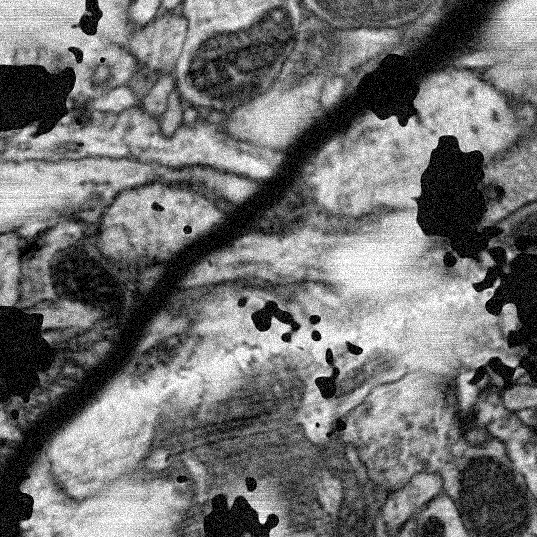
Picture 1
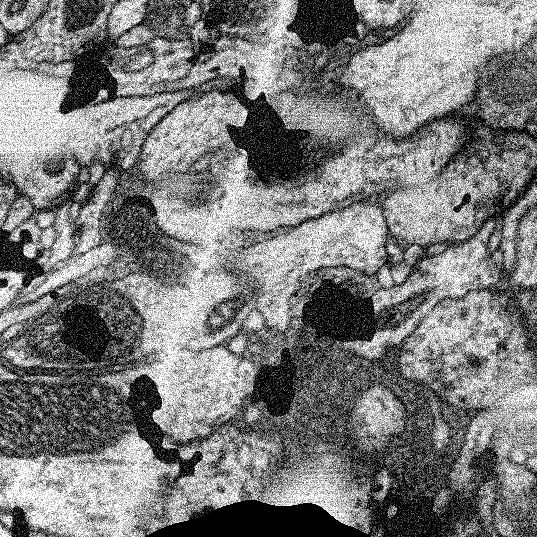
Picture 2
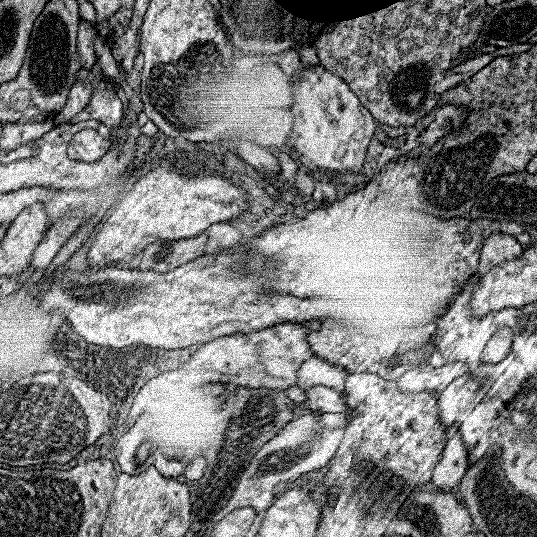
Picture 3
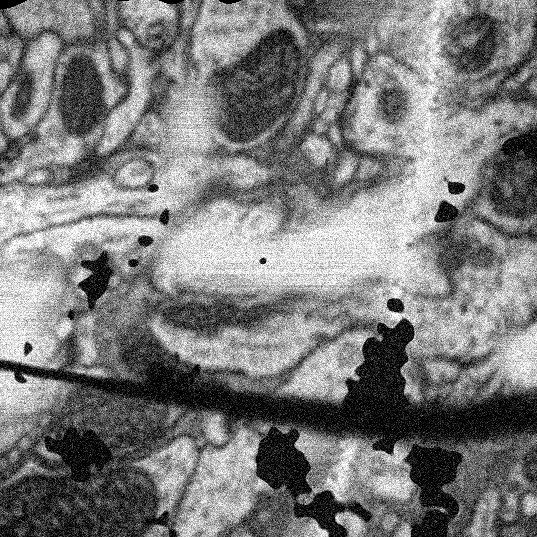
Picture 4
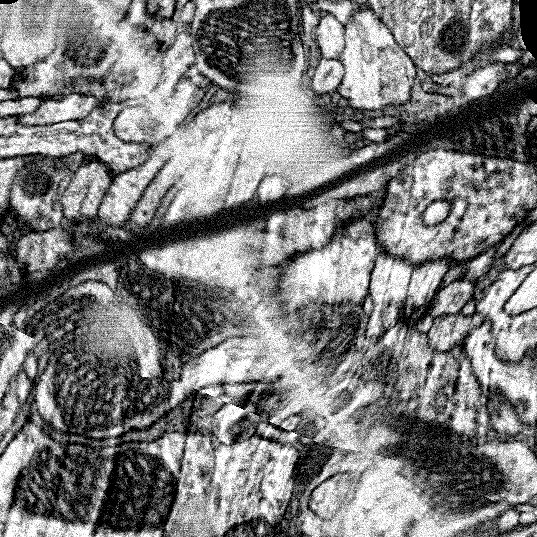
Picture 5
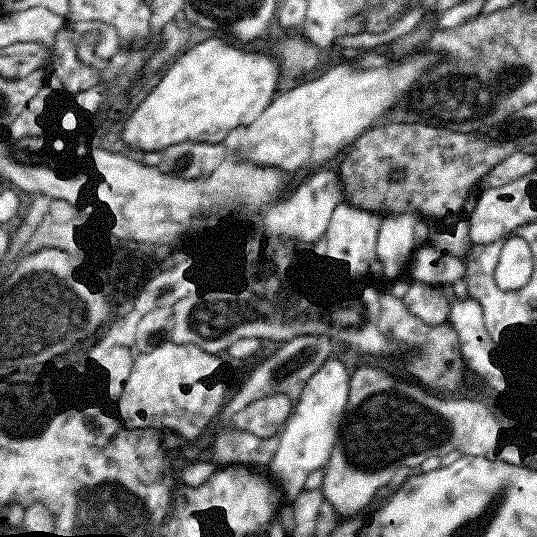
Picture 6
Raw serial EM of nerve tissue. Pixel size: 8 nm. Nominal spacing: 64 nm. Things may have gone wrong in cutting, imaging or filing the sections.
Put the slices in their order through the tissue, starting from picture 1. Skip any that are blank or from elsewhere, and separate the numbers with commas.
1, 2, 4, 3, 5, 6

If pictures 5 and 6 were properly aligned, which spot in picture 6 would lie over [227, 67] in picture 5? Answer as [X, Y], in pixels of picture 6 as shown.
[208, 13]

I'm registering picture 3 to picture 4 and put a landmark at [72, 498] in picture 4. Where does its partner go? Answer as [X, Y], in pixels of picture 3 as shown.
[7, 497]

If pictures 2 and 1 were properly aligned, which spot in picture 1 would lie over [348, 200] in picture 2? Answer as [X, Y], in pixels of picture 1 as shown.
[255, 272]

